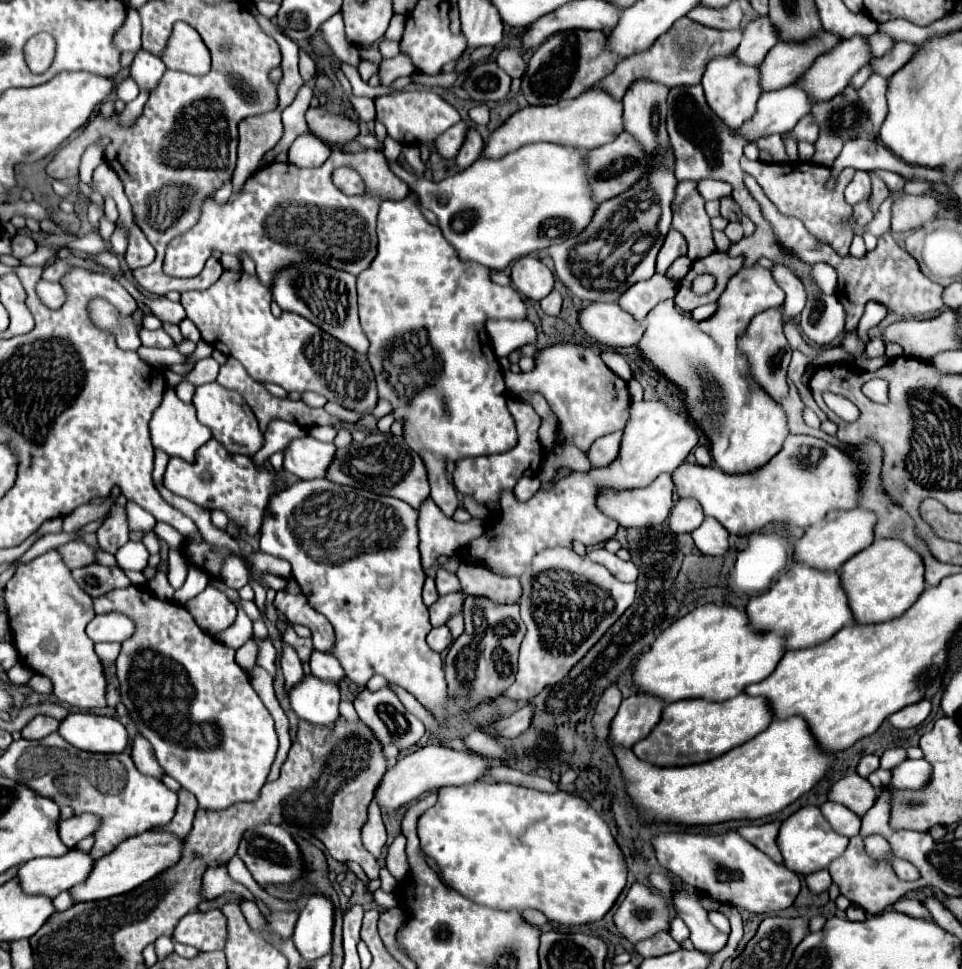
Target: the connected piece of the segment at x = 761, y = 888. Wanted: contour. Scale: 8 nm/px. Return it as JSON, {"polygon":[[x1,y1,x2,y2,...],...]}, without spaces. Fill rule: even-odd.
{"polygon":[[737,831,705,837,687,833,657,833,651,837,651,845,657,861,673,875,679,875,683,883,695,887,699,893,719,899,721,903,747,909,749,913,787,909,793,905,801,889,799,873,775,863,763,851,755,849,755,845,745,841]]}

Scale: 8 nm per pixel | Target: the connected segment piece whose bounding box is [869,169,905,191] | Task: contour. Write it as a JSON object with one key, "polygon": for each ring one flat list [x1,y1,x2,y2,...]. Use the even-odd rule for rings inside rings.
{"polygon":[[877,169,869,172,877,174,885,182,890,191,900,191,905,185,905,179,896,173]]}

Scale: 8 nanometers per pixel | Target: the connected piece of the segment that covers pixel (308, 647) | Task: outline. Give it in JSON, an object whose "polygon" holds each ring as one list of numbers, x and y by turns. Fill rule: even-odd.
{"polygon":[[287,623,287,631,285,631,285,635,283,635,283,641,285,641,287,645,291,645,291,647,297,651,297,655,299,655,301,661,309,661,311,651,313,651,311,639,303,639,303,637,295,635,295,631,291,629,289,623]]}

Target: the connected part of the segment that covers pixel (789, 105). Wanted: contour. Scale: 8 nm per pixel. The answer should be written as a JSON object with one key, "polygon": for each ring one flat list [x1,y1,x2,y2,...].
{"polygon":[[797,83,777,91,765,91,757,101,757,113,739,131,751,141,771,133,783,135,811,111,811,105,807,93]]}

